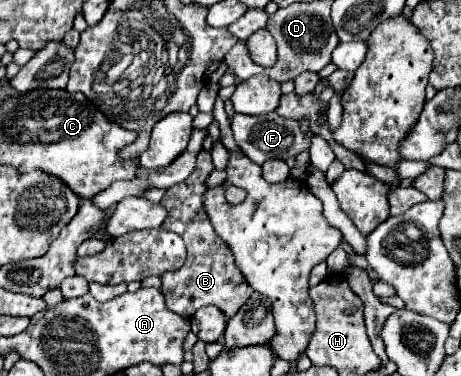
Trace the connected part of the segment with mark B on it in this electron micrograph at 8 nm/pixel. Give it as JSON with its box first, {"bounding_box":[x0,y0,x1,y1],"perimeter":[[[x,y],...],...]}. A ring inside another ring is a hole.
{"bounding_box":[162,151,254,317],"perimeter":[[[200,151],[194,173],[182,185],[170,187],[162,199],[162,205],[168,209],[168,217],[162,229],[178,233],[186,241],[186,249],[188,249],[188,259],[184,267],[174,273],[164,273],[162,293],[166,297],[168,309],[186,317],[192,317],[194,311],[204,305],[216,305],[222,309],[226,317],[232,317],[254,293],[248,281],[244,279],[242,271],[236,267],[230,247],[216,235],[204,211],[204,193],[208,191],[206,177],[212,171],[214,171],[214,165],[212,165],[210,153]]]}

